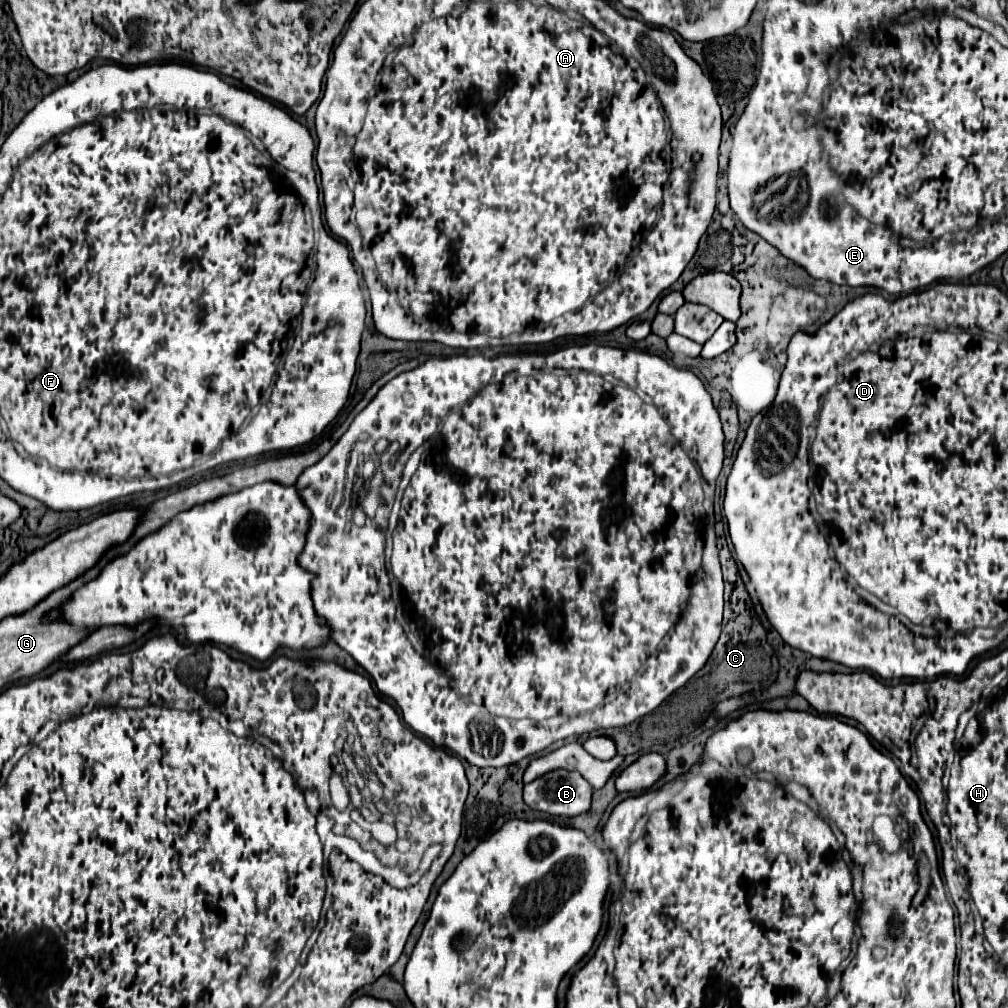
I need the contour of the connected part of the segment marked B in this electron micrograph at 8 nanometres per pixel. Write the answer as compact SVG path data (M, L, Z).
M568 770L548 772L524 786L524 802L552 816L578 816L588 812L592 786L578 774Z

